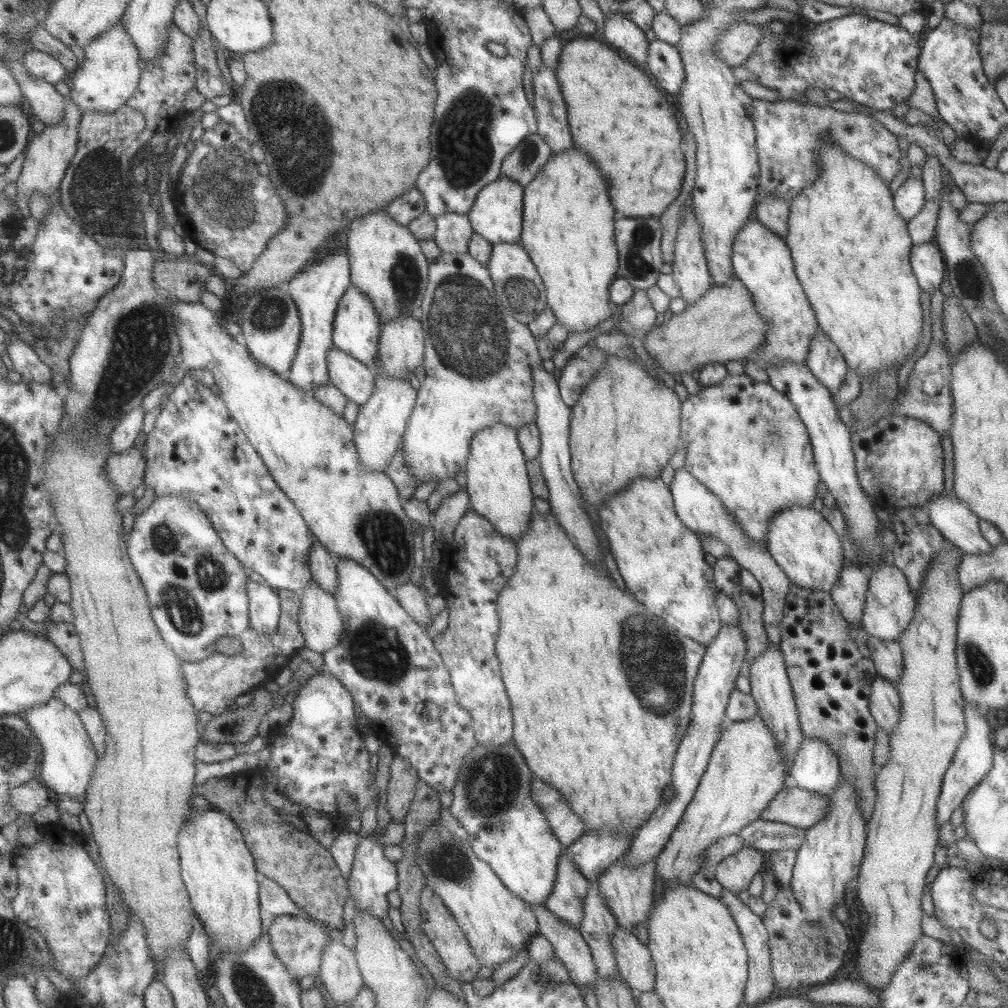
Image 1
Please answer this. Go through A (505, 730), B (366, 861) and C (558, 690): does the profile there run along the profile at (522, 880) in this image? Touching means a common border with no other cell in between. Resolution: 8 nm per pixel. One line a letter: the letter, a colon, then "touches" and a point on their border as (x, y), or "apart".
A: touches (493, 745)
B: apart
C: touches (522, 757)

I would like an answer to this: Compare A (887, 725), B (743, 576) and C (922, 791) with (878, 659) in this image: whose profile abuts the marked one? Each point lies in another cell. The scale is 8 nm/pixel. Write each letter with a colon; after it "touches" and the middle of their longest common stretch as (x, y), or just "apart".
A: touches (885, 679)
B: apart
C: touches (901, 666)

